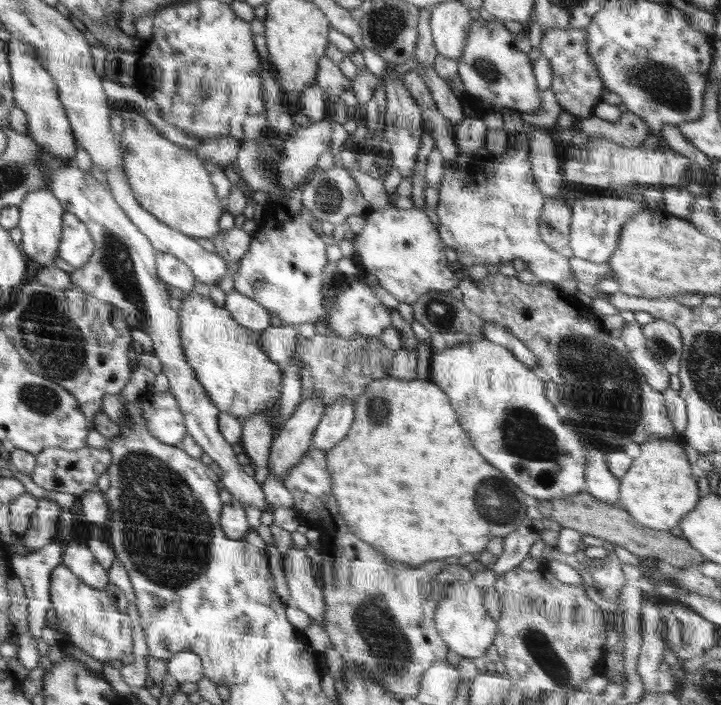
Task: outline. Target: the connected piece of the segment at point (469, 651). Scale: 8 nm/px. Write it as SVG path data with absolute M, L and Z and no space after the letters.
M455 581L442 590L442 599L434 615L435 627L449 650L466 658L486 654L497 636L497 622L484 609L484 590L472 581Z

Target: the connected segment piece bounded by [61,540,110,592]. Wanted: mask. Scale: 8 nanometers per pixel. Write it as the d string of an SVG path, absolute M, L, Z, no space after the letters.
M71 540L64 549L61 563L87 586L106 592L110 582L107 569L98 564L92 551L85 544Z

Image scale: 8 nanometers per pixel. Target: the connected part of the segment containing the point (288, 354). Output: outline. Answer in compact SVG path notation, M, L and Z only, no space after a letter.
M283 323L281 326L270 326L259 336L259 346L272 362L288 364L294 355L297 336L296 326Z

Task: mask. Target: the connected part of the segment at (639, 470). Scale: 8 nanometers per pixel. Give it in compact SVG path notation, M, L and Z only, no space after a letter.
M655 439L644 443L642 452L632 468L620 479L619 506L634 520L656 530L669 531L678 526L682 517L690 512L703 493L692 476L685 450L669 439Z

